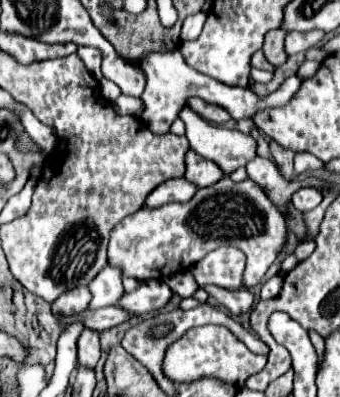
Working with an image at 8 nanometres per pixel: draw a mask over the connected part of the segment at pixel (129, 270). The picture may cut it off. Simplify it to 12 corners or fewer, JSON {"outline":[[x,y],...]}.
{"outline":[[251,179],[141,207],[111,231],[109,265],[167,279],[221,245],[245,287],[285,245],[285,219]]}

